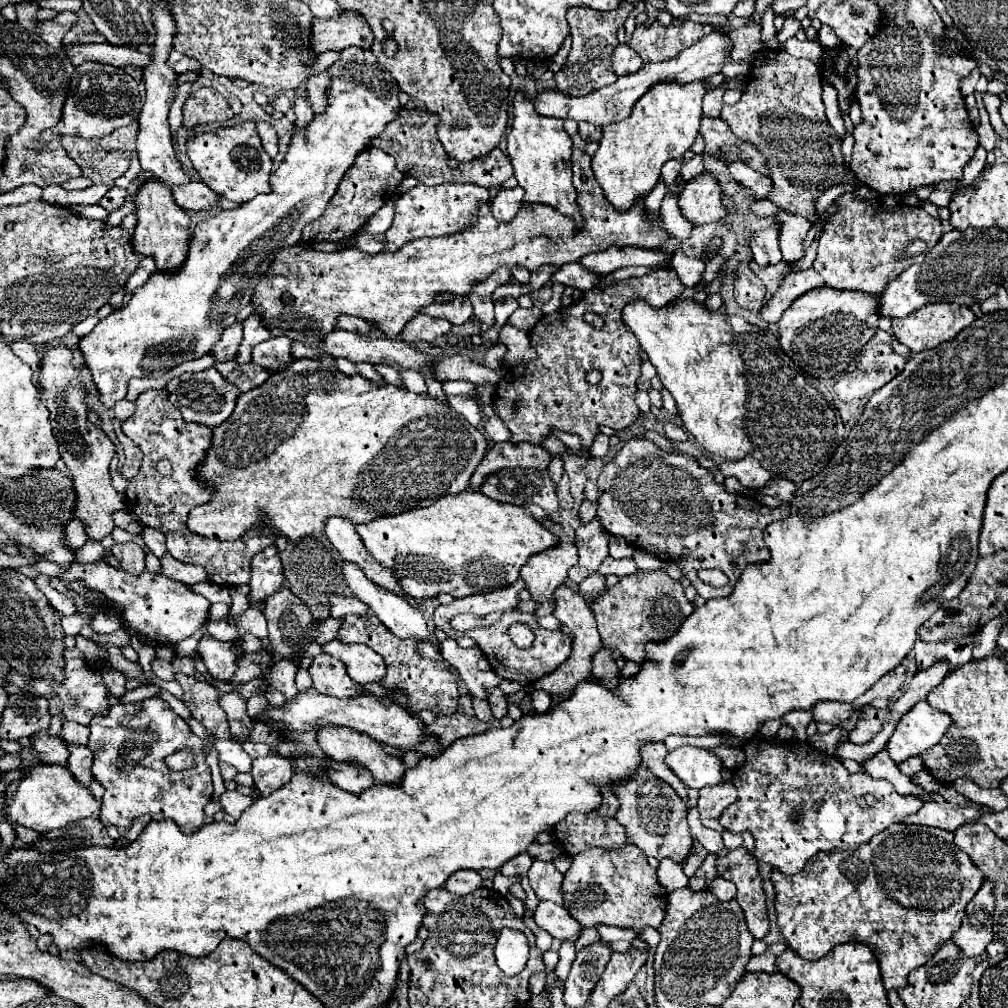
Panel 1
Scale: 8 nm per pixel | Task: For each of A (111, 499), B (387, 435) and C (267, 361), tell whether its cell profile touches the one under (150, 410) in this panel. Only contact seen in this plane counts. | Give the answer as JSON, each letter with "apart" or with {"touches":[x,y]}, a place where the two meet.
{"A":{"touches":[124,500]},"B":{"touches":[209,500]},"C":"apart"}

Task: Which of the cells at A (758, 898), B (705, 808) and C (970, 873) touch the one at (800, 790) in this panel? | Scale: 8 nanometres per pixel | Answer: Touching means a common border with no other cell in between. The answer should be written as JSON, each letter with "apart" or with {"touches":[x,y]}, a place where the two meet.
{"A":{"touches":[756,858]},"B":{"touches":[729,804]},"C":{"touches":[833,850]}}

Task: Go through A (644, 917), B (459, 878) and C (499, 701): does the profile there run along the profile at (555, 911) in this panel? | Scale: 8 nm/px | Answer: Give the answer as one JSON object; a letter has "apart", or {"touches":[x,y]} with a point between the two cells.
{"A":{"touches":[572,916]},"B":"apart","C":"apart"}

